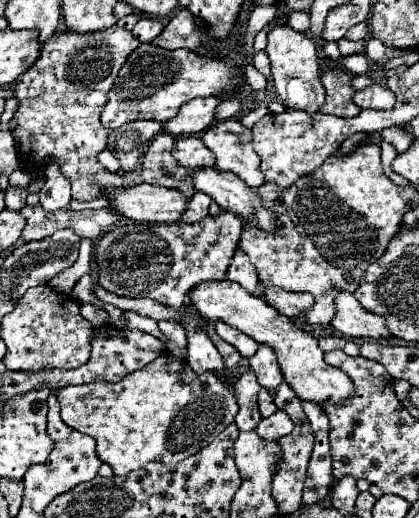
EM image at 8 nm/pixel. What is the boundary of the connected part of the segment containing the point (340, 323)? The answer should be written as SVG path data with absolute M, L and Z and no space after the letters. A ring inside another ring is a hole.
M351 292L337 294L337 314L331 320L331 326L347 338L373 338L373 340L387 340L391 332L385 324L385 318L365 310Z

